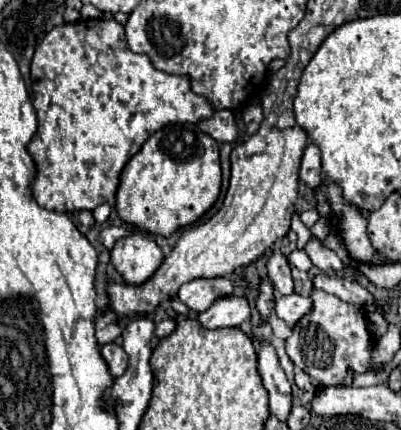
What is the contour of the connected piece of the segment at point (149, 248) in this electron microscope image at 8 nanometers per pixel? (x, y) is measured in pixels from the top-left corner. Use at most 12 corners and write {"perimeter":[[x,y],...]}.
{"perimeter":[[133,232],[111,250],[129,284],[143,284],[163,262],[159,244]]}

